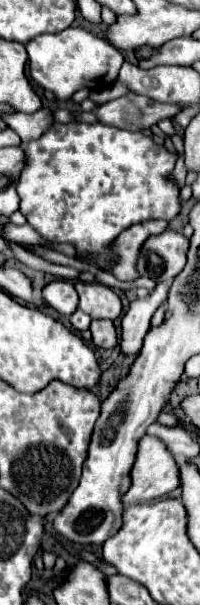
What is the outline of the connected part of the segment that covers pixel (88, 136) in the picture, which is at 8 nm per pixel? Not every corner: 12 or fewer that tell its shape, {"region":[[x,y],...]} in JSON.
{"region":[[53,123],[23,143],[27,223],[109,265],[171,221],[177,155],[143,133]]}

